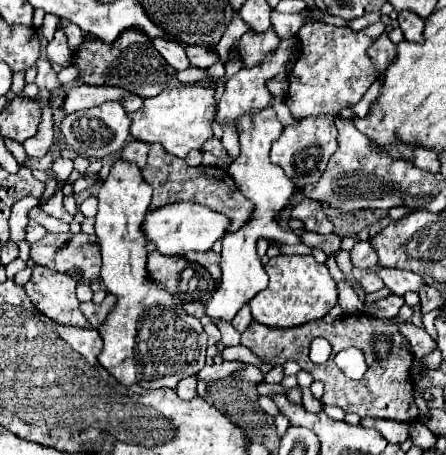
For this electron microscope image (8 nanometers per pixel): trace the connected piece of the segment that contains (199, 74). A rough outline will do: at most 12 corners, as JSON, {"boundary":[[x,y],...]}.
{"boundary":[[186,68],[176,72],[182,84],[204,80],[206,72],[202,68]]}

